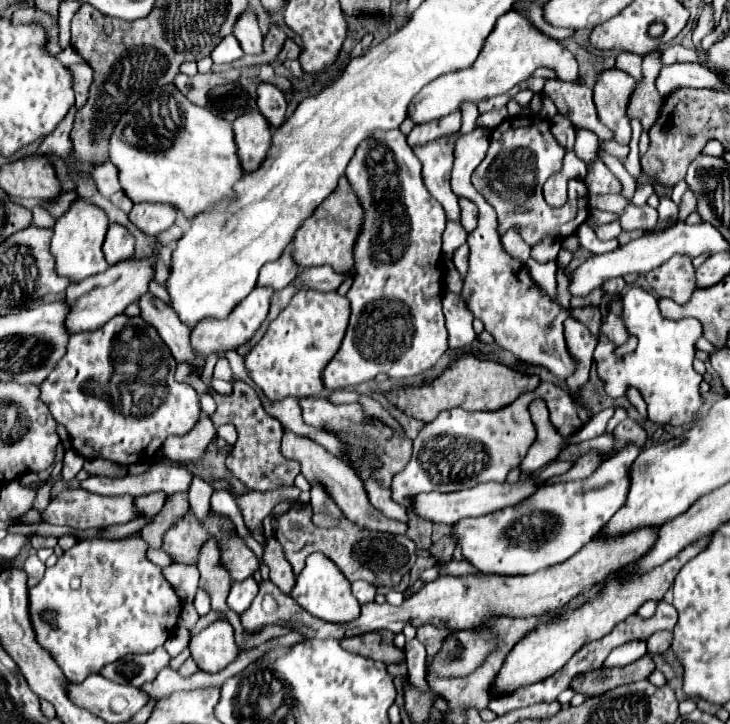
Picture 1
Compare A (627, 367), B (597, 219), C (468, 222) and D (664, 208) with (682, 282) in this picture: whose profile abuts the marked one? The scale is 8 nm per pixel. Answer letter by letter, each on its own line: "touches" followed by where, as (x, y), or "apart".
A: touches (653, 293)
B: apart
C: apart
D: apart

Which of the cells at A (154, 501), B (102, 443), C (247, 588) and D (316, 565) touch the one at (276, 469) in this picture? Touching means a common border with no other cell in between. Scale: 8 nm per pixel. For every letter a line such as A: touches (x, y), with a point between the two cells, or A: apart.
A: apart
B: touches (192, 387)
C: apart
D: apart

